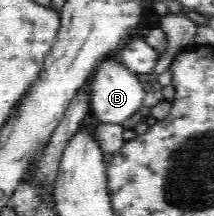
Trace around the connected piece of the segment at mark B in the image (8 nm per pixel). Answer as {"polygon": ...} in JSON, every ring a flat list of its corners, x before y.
{"polygon":[[106,56,98,62,94,73,90,75,88,85,90,110,97,118,97,122,122,125,139,111,145,100,144,87,139,82,138,76,125,69,125,66,113,60,111,56]]}

